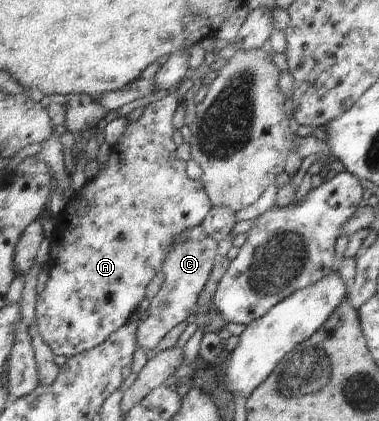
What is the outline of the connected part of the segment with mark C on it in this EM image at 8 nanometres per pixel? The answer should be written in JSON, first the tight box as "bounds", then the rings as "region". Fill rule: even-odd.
{"bounds":[137,227,218,352],"region":[[[201,227],[185,231],[169,251],[160,272],[165,276],[164,282],[158,293],[140,310],[139,330],[137,331],[138,347],[144,352],[156,351],[160,341],[182,321],[196,307],[200,293],[204,291],[208,277],[214,269],[215,258],[218,257],[218,239],[207,234]]]}

